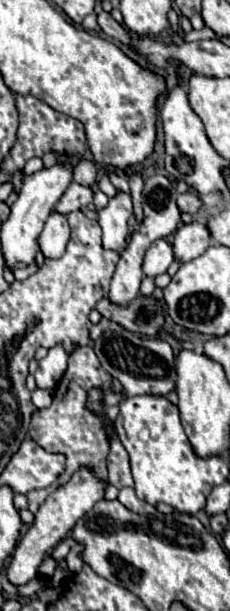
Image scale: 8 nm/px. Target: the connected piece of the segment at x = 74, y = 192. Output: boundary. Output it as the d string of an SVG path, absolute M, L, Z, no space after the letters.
M73 181L69 185L69 189L63 193L61 201L55 205L55 211L61 213L61 215L67 215L71 211L85 209L91 201L93 201L93 189L83 187L83 185L79 185L79 183Z

